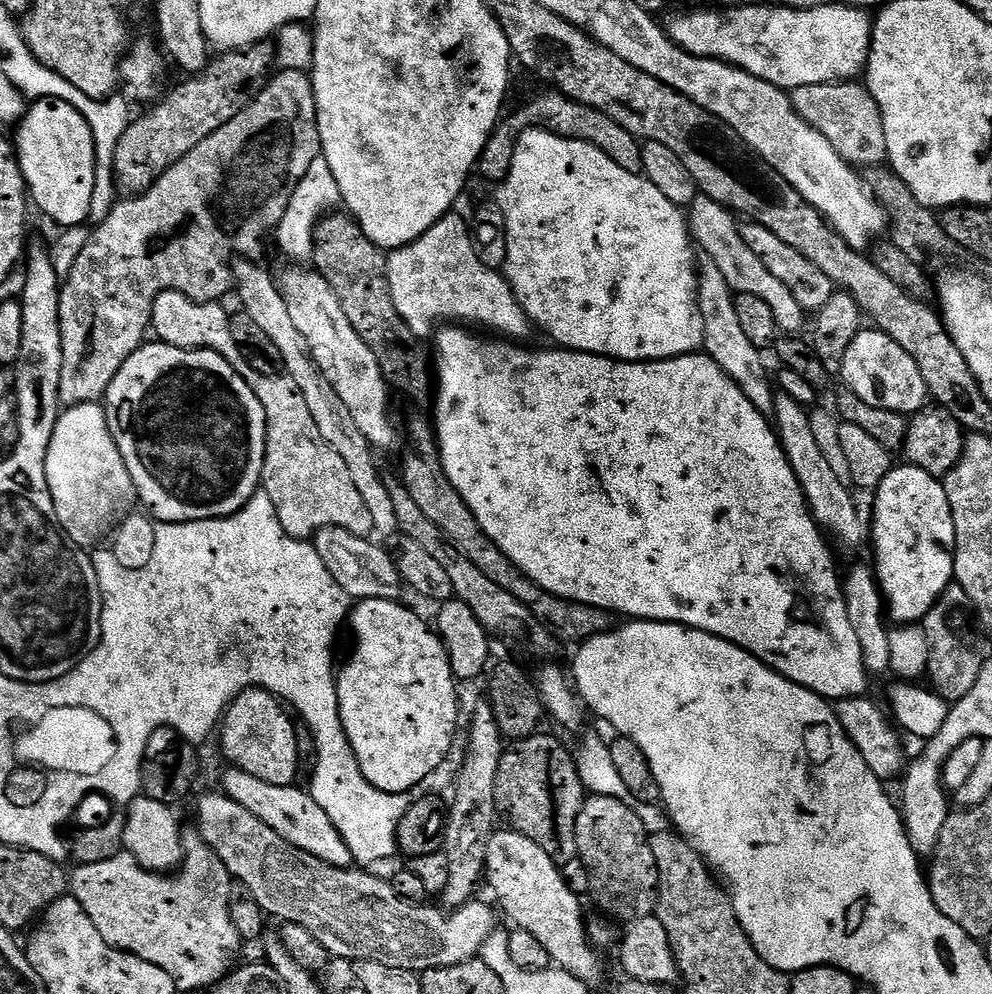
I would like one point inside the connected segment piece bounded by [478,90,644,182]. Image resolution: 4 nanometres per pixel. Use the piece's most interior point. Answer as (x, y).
(552, 112)

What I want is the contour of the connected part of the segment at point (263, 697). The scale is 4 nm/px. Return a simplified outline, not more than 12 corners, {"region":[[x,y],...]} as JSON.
{"region":[[247,688],[220,724],[233,767],[295,785],[298,736],[272,693]]}

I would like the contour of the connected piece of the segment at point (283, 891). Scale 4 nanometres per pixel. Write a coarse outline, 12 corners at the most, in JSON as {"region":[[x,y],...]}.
{"region":[[219,791],[198,835],[329,957],[421,973],[477,959],[497,913],[428,908],[292,846]]}

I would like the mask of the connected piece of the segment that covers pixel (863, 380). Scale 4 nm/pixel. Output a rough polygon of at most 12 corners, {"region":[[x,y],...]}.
{"region":[[862,330],[840,361],[843,387],[882,410],[929,403],[918,362]]}

